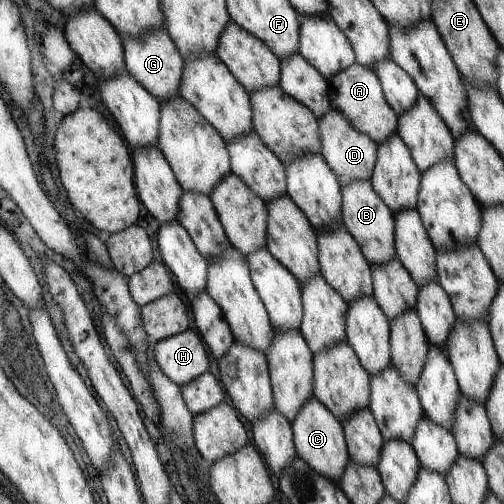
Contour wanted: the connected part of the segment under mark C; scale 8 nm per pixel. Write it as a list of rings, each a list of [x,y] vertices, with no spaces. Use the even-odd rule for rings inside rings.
[[[313,394],[299,416],[292,421],[291,427],[299,458],[304,459],[320,476],[340,484],[351,462],[343,424]]]

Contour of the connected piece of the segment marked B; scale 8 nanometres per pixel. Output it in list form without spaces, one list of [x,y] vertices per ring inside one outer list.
[[[355,181],[341,186],[343,194],[343,222],[351,235],[358,241],[363,255],[371,265],[383,265],[398,258],[395,236],[395,213],[388,208],[383,197],[374,189],[371,181]]]

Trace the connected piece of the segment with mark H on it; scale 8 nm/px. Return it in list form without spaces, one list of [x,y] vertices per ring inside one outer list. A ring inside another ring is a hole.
[[[190,328],[155,343],[155,362],[178,386],[210,370],[206,346],[200,336]]]

